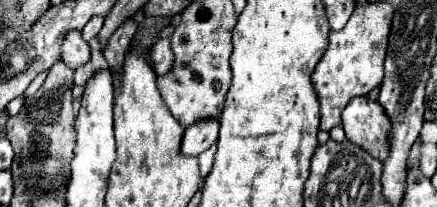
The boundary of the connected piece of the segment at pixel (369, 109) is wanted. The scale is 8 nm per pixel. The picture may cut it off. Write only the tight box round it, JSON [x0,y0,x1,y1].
[343,97,391,161]

